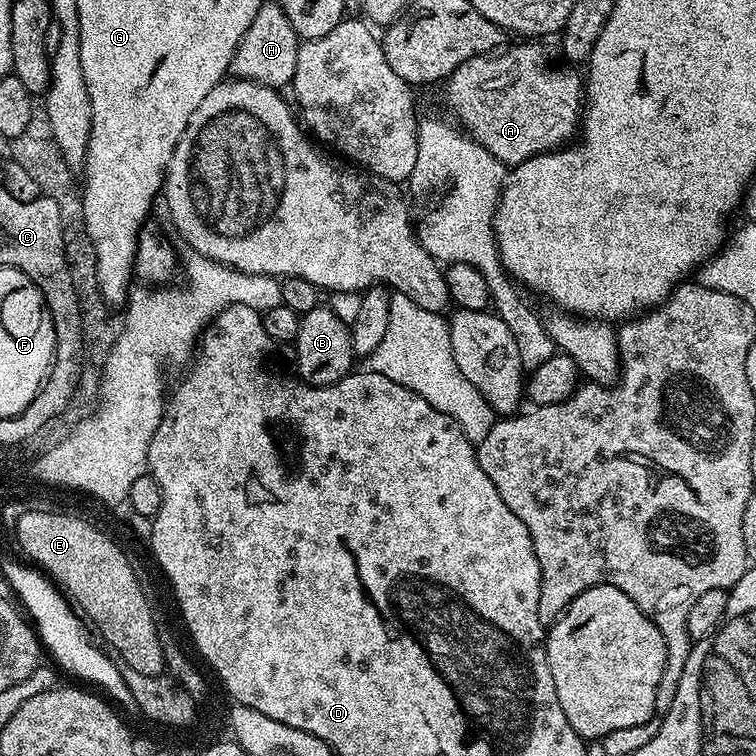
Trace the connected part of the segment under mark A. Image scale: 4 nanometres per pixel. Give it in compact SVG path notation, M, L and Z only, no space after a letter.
M544 42L516 43L520 44L462 62L442 84L444 100L456 115L455 123L505 166L515 166L544 152L565 147L577 135L582 123L582 101L586 96L581 73L579 76L577 69L559 51L551 52Z

